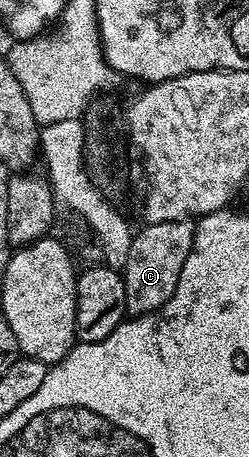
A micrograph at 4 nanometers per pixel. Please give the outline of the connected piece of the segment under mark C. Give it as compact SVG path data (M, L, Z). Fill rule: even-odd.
M166 221L165 223L144 224L143 230L131 239L128 259L121 272L125 283L125 307L131 317L144 317L155 313L177 291L177 279L181 279L181 267L189 259L193 247L195 221Z

